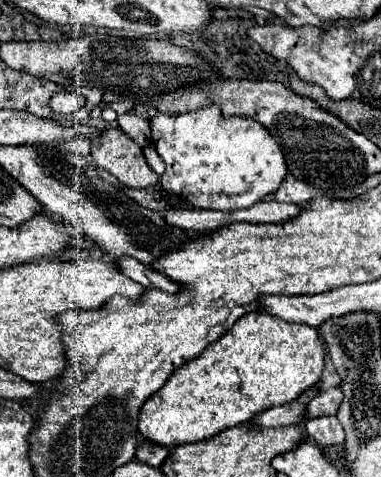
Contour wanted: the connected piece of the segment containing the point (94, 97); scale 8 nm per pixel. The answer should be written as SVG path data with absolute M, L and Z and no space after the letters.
M79 87L77 91L79 91L79 93L81 93L85 99L87 99L87 105L85 105L85 107L87 107L89 111L91 111L95 105L99 105L99 103L101 103L101 99L103 99L103 93L101 93L99 89L91 89L91 87Z

